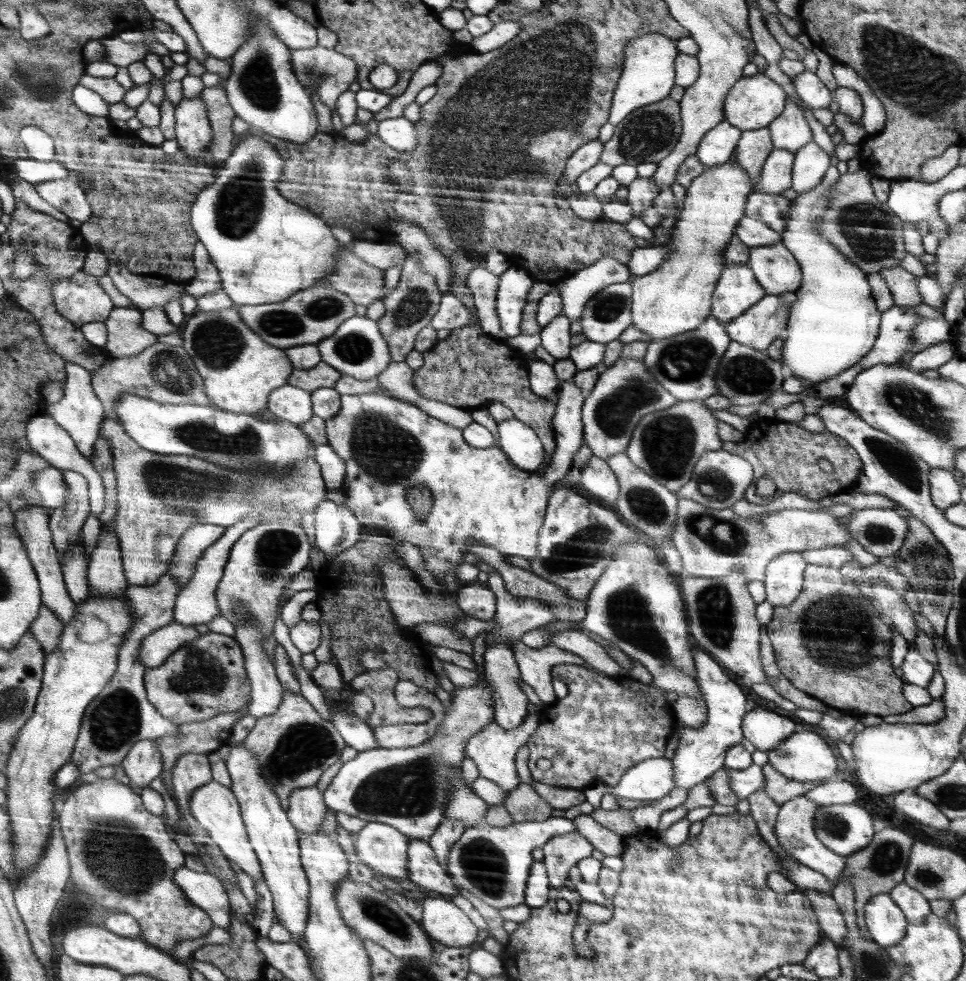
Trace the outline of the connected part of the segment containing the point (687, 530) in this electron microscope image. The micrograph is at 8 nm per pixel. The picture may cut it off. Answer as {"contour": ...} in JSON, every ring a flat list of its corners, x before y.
{"contour":[[679,497,678,523,672,531,680,560,680,580,690,577,723,577,730,572,741,572,747,582,764,580,768,564,784,552,803,552,817,548,843,546,853,539,847,524,838,522,830,511,785,508,765,512,763,516,742,518,731,508,716,510,708,508,688,497]]}

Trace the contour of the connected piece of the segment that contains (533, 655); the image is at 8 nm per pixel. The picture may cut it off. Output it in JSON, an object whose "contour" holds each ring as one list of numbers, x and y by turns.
{"contour":[[517,640,511,644,511,647,515,652,521,680,529,684,546,705,551,705,558,700,552,684,556,665,575,664,594,670,581,656,566,652,557,646,530,648,522,644,521,640]]}

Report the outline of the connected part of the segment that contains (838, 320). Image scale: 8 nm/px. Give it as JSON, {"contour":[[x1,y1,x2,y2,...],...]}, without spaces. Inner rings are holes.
{"contour":[[828,167,825,177,818,186,811,191,799,193,795,199,791,200,787,225,784,232,781,232,781,243,786,245,799,261,803,274,802,286,796,291,798,302,792,306,788,324,786,324,788,334,782,346,781,361,783,375,785,378,798,377,812,384,838,376,847,368,859,363,874,347,876,338,879,336,880,324,882,324,882,315,876,308,865,272,819,232,819,224,831,202,829,192,839,182,841,175,837,167]]}

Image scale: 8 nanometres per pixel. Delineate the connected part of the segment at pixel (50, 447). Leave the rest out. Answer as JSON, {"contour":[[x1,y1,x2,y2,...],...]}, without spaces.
{"contour":[[48,413,32,420,28,428,28,438,33,450,40,456,47,458,52,466,62,470,75,470,76,472,85,474,88,477,90,485,92,512,96,516,104,514,107,507,107,488,105,480,100,472,98,472,92,459,79,449,78,443,72,434,70,434,66,428,63,428,58,424,58,422,56,422,56,420]]}

